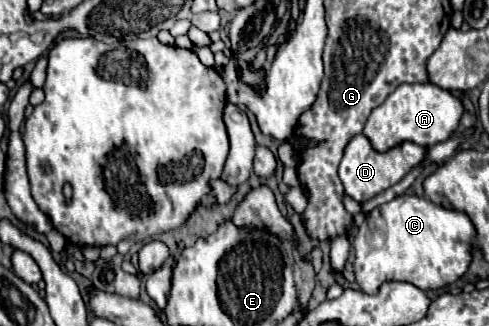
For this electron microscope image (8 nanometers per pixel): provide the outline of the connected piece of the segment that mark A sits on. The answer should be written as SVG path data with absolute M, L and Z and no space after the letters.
M427 82L427 84L401 84L391 92L383 104L371 110L363 136L369 138L375 152L387 152L403 142L415 142L419 146L435 146L453 136L459 118L463 114L463 104L451 92Z

